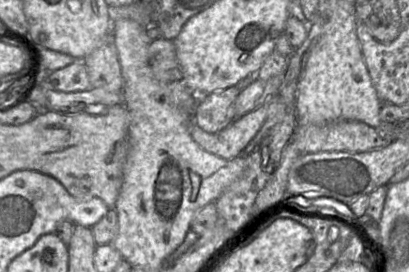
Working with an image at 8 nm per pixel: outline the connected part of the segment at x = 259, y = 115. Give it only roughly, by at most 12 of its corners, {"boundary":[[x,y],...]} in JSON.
{"boundary":[[265,102],[216,133],[192,121],[190,134],[223,159],[242,153],[267,118]]}

